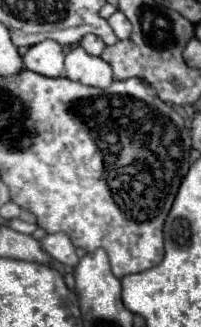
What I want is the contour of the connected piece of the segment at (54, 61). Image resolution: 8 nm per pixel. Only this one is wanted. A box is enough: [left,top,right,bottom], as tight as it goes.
[22,40,64,76]

